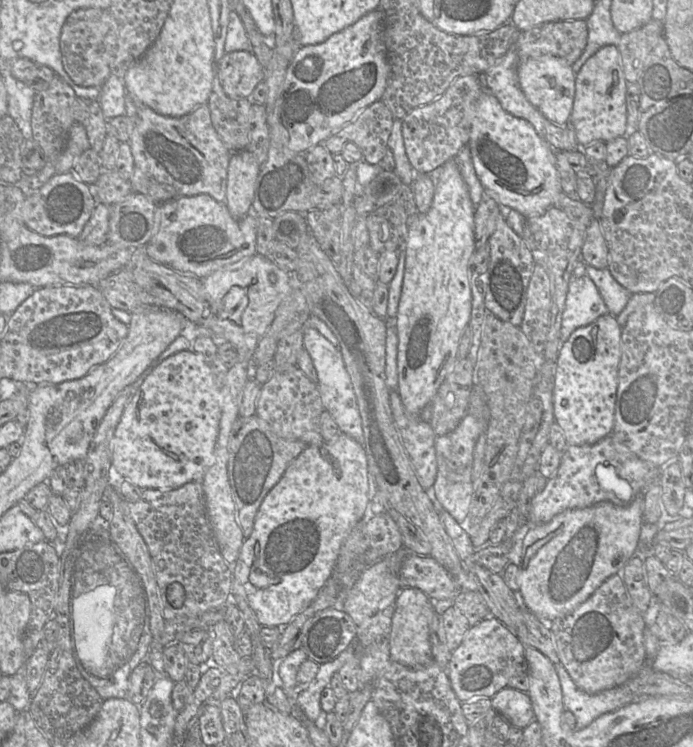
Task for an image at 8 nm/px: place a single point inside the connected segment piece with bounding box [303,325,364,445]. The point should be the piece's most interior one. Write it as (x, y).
(334, 384)

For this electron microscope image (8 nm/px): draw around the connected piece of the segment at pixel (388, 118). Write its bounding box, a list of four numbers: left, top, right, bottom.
[323,100,394,165]

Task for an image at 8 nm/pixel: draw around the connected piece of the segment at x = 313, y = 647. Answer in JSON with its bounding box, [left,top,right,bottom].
[301,608,357,664]

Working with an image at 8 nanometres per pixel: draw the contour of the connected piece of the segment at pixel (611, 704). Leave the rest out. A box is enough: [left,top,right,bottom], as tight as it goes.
[555,662,645,730]

